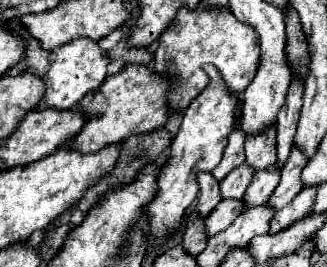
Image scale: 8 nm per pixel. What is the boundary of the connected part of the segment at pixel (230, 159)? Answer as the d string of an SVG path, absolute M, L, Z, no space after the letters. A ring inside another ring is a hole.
M238 115L236 127L232 129L232 135L228 137L228 145L224 149L224 157L212 171L212 175L218 181L222 181L228 175L228 171L232 171L240 163L244 163L244 139L246 139L246 135L244 135L244 131L240 131L240 115Z

